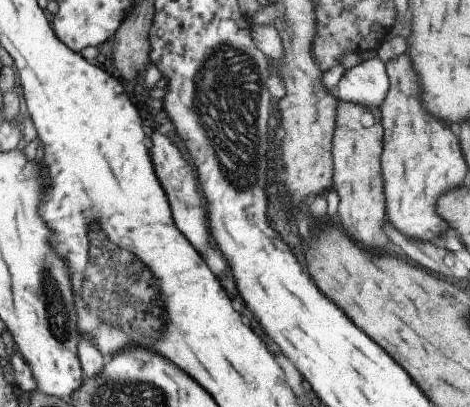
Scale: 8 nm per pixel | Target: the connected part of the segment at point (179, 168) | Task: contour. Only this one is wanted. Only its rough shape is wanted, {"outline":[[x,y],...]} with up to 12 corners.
{"outline":[[158,131],[150,157],[174,225],[208,251],[206,205],[190,165]]}

